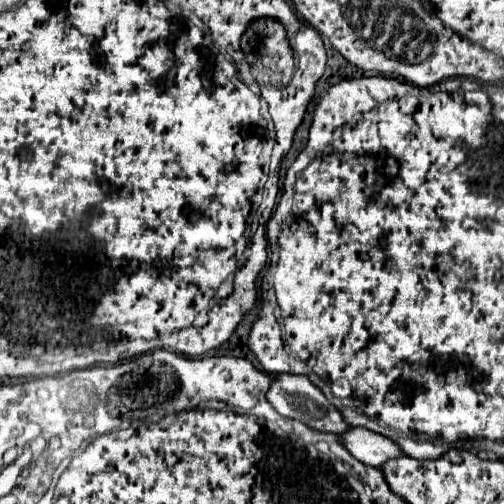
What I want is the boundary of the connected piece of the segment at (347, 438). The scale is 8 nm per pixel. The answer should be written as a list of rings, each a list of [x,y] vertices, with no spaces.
[[[353,427],[347,429],[347,433],[339,435],[339,441],[343,441],[343,447],[359,461],[371,467],[381,467],[387,459],[403,457],[401,449],[387,437],[373,433],[369,429]]]

